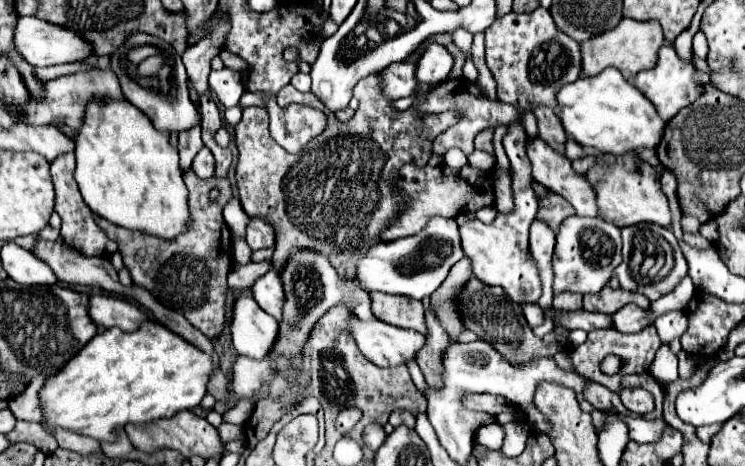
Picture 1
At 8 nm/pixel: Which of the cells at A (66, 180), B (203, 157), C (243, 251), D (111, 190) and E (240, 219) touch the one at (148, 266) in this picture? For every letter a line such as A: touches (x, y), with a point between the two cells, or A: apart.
A: touches (105, 232)
B: touches (199, 176)
C: touches (231, 250)
D: touches (149, 233)
E: touches (223, 217)

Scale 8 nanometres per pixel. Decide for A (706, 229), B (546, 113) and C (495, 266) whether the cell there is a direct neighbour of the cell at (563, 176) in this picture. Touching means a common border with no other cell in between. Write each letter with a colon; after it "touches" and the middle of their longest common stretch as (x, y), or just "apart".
A: apart
B: touches (549, 145)
C: touches (529, 160)

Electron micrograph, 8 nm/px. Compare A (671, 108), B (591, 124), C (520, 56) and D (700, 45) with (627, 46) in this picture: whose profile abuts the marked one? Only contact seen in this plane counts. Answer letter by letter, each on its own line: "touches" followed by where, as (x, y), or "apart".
A: touches (652, 66)
B: touches (606, 68)
C: touches (580, 60)
D: apart

